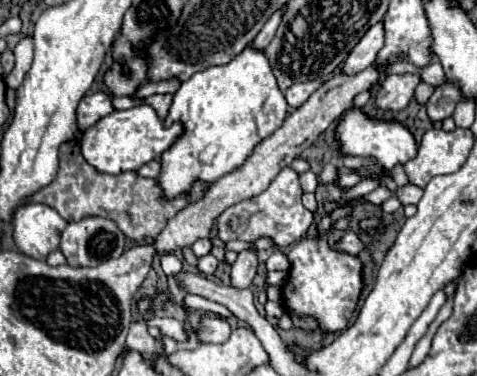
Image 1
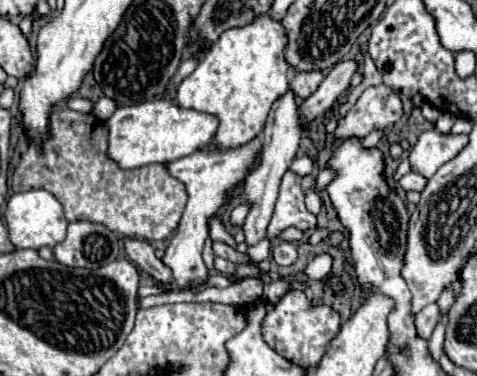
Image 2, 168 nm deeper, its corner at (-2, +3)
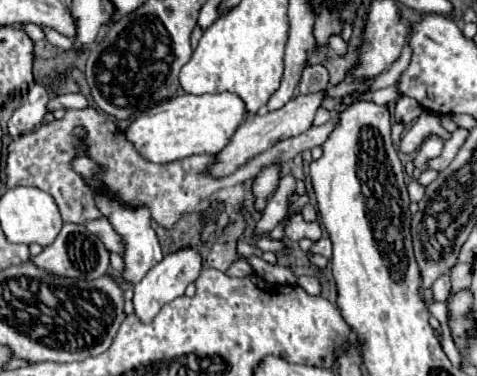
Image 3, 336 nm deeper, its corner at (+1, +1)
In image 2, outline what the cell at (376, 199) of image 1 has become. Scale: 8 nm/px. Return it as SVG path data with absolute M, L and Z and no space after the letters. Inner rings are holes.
M407 173L405 177L401 177L401 181L399 181L399 185L405 189L405 191L423 191L425 189L425 185L427 185L427 179L423 177L423 175L419 175L419 173Z

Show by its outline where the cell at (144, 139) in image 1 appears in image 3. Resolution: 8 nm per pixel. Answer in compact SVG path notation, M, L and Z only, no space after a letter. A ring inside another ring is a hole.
M232 93L216 95L178 95L154 105L150 111L134 117L124 131L136 151L152 163L182 161L192 155L216 155L244 121L244 101Z

